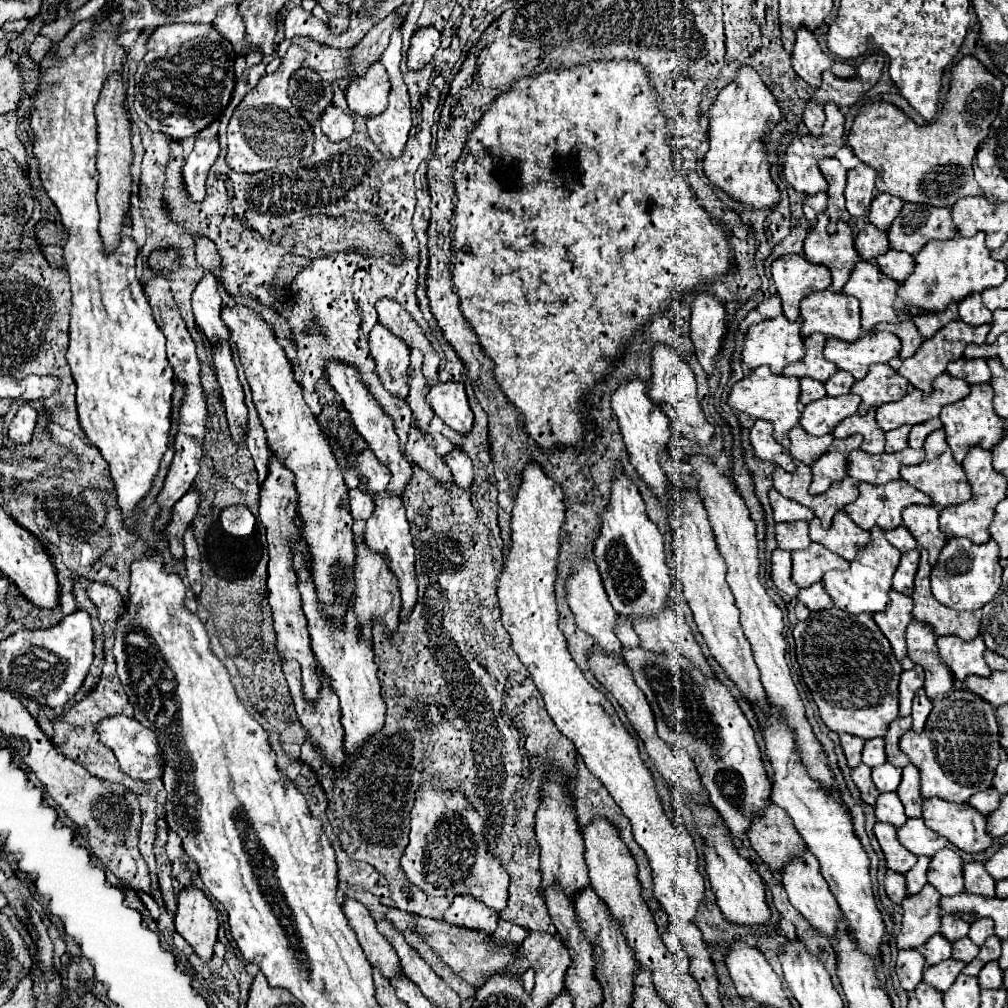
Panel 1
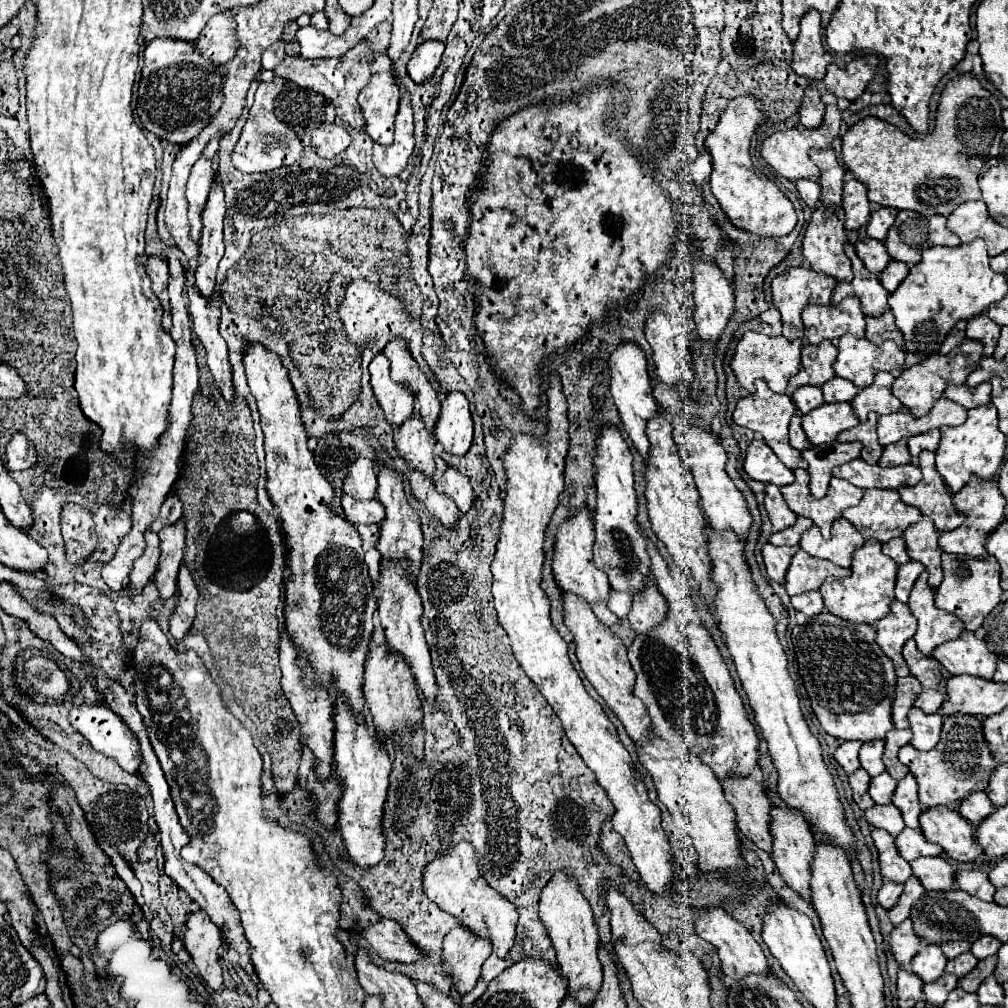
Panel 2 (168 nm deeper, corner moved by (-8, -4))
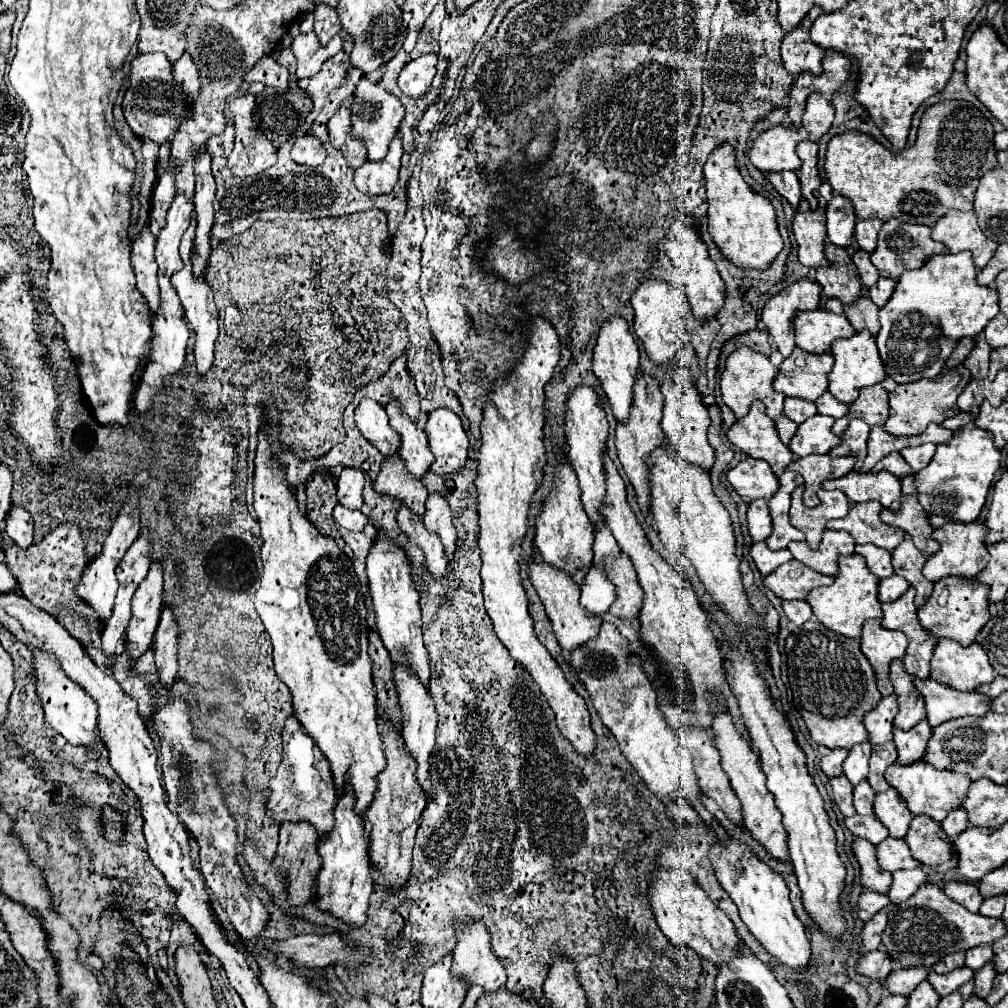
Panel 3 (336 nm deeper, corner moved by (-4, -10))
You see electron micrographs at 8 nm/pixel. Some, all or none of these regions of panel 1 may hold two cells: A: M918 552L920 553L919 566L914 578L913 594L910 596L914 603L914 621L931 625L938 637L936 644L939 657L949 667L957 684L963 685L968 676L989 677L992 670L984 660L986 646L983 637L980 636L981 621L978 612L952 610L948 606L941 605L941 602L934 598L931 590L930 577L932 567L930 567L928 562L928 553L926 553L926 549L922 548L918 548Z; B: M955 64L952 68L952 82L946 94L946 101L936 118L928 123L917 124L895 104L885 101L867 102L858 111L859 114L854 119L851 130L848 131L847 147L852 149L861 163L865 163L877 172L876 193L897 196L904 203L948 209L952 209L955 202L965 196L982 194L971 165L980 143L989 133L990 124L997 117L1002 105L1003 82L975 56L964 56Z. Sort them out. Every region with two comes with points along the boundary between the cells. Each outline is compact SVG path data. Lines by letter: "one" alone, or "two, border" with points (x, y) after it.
A: two, border (979, 635), (968, 640), (952, 634), (937, 636)
B: one

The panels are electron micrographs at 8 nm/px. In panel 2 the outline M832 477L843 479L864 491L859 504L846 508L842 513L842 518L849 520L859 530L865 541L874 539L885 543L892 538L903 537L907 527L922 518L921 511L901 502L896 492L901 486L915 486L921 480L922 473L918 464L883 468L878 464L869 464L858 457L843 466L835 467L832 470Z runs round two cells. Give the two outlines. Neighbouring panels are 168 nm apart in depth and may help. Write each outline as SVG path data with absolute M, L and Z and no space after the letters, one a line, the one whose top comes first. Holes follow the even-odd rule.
M863 458L850 460L843 466L832 470L832 477L843 479L860 490L895 490L901 486L915 486L922 478L918 464L904 464L883 468L878 464L869 464Z
M868 489L864 491L859 504L843 511L842 518L849 520L859 530L865 541L874 539L885 543L892 538L903 537L907 527L919 521L922 514L916 507L901 502L895 490Z

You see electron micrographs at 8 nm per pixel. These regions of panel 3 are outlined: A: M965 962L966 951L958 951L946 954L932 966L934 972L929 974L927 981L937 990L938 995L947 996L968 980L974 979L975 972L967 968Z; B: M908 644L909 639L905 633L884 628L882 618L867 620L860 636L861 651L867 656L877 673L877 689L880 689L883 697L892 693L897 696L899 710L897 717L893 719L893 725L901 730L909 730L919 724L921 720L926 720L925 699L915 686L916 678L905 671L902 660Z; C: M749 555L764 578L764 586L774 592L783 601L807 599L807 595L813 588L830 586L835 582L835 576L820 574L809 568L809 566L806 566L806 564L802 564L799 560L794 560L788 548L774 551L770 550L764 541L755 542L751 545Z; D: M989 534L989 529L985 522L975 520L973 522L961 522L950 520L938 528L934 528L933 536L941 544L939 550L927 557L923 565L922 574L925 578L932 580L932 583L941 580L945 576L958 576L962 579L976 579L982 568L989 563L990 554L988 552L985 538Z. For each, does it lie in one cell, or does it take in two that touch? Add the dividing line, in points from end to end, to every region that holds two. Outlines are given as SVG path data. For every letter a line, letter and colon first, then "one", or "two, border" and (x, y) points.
A: two, border (964, 966), (960, 965), (945, 973), (934, 972)
B: two, border (901, 659), (896, 658), (889, 664), (888, 675), (894, 692)
C: two, border (793, 560), (785, 561), (764, 579)
D: one

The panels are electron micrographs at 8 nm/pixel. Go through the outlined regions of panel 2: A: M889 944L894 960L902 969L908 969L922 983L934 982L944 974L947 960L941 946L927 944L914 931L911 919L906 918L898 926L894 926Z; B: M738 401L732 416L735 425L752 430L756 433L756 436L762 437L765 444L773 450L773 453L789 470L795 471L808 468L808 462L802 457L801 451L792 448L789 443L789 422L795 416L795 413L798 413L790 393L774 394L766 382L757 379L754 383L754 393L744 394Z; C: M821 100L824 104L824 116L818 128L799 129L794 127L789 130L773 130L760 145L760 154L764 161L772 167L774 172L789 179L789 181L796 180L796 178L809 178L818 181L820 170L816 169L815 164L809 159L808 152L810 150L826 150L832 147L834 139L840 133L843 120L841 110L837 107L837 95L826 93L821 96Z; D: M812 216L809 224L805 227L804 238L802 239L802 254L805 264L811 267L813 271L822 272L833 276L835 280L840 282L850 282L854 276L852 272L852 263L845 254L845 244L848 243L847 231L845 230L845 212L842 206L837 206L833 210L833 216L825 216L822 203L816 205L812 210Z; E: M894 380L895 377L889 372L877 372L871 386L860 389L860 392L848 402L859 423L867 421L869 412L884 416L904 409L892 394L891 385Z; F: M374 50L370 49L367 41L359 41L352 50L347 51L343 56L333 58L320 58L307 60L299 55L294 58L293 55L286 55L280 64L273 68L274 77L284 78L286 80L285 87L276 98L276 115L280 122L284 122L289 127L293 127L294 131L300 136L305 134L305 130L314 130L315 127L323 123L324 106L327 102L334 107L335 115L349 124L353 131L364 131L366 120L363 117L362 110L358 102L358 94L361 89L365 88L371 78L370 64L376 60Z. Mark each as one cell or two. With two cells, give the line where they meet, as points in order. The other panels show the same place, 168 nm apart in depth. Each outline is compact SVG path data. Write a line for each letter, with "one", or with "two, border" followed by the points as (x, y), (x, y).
A: two, border (926, 943), (912, 957), (907, 968)
B: one
C: one
D: one
E: one
F: two, border (286, 81), (292, 81), (300, 87), (319, 93), (327, 101)

